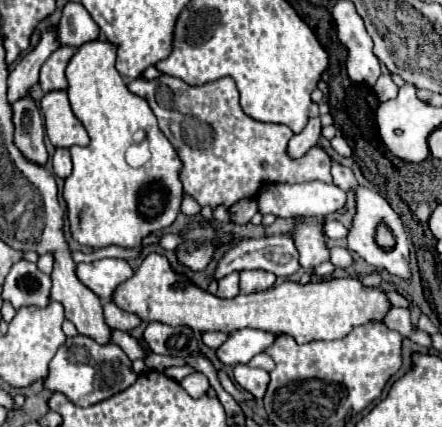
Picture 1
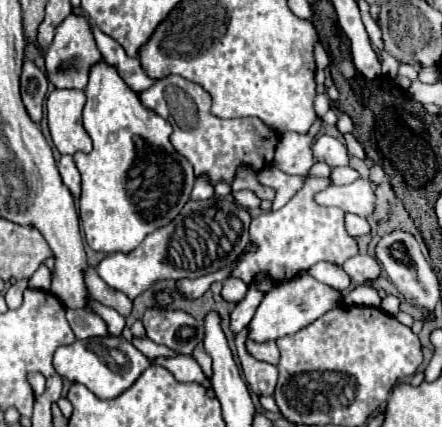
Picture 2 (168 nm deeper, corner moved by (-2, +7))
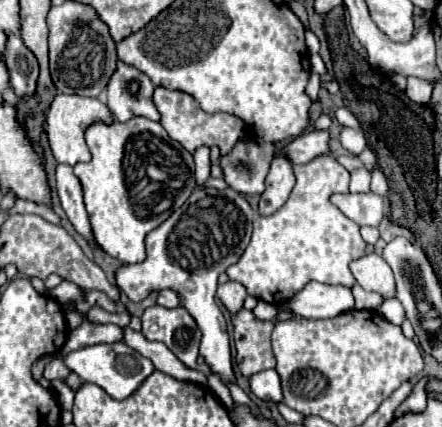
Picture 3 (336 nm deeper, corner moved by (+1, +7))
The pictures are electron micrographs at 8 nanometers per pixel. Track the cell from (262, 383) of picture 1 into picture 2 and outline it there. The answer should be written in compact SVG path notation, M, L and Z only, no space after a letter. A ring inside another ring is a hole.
M246 328L236 336L236 348L238 348L238 358L240 358L242 372L244 372L244 378L250 386L250 390L256 394L272 394L274 386L276 386L278 370L276 370L276 366L260 362L248 354L248 350L246 350Z

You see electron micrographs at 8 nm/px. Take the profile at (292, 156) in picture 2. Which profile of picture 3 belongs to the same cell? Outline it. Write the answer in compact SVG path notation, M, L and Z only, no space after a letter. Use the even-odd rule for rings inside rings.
M277 154L271 162L271 170L267 174L265 182L265 192L261 194L259 200L259 214L261 216L271 216L275 214L285 202L291 192L291 184L295 184L295 176L291 176L293 164L287 164L281 154Z

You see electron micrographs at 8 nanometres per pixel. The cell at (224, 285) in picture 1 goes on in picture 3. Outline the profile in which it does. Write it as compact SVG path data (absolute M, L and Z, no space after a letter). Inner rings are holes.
M229 280L229 282L225 282L225 284L219 284L219 288L217 288L217 298L223 302L223 306L225 306L231 314L235 314L235 312L239 312L239 308L243 308L243 302L245 302L245 298L247 298L247 290L245 290L239 282Z

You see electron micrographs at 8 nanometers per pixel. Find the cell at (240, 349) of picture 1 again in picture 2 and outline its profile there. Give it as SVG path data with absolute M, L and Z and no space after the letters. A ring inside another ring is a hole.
M296 276L288 282L274 286L262 298L254 318L248 324L248 340L262 344L262 342L268 342L268 340L278 340L286 334L294 334L294 332L298 332L298 328L304 328L306 324L310 324L318 316L322 316L326 310L336 308L340 304L344 304L344 300L334 288L314 280L312 276Z

